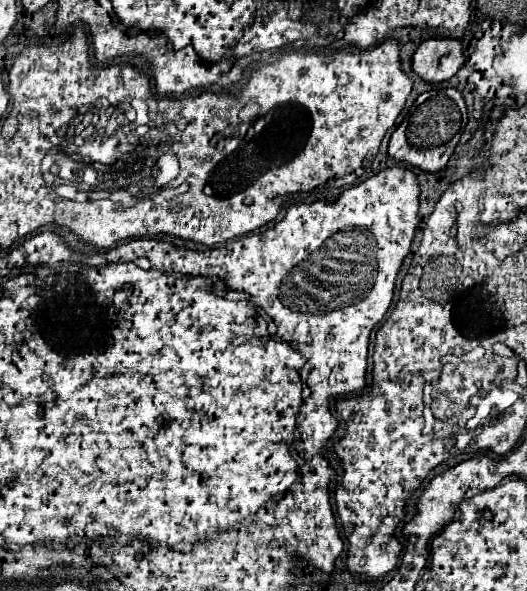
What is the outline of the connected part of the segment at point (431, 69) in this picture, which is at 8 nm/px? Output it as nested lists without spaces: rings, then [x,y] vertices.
[[[429,38],[413,54],[411,68],[427,84],[445,82],[463,66],[463,48],[453,38]]]

